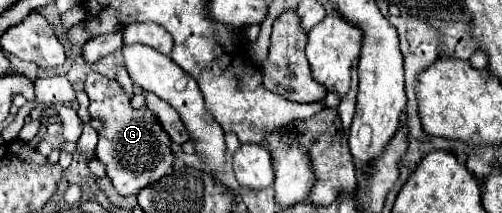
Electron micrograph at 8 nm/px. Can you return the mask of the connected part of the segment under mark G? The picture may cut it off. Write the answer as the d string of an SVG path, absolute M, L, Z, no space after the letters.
M99 73L87 75L85 93L91 101L91 117L101 119L103 123L103 131L99 131L97 159L107 165L107 177L113 181L115 189L121 195L137 195L145 185L151 185L173 171L171 139L149 109L131 109L129 97L121 89L121 85Z

